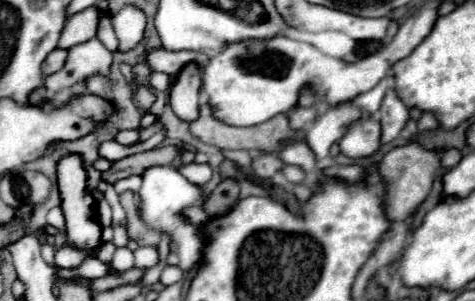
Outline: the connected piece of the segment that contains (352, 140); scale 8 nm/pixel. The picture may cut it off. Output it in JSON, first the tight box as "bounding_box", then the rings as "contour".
{"bounding_box":[339,118,381,158],"contour":[[[361,118],[357,120],[347,136],[339,140],[341,152],[349,158],[367,158],[373,156],[381,148],[381,128],[379,122],[373,118]]]}

